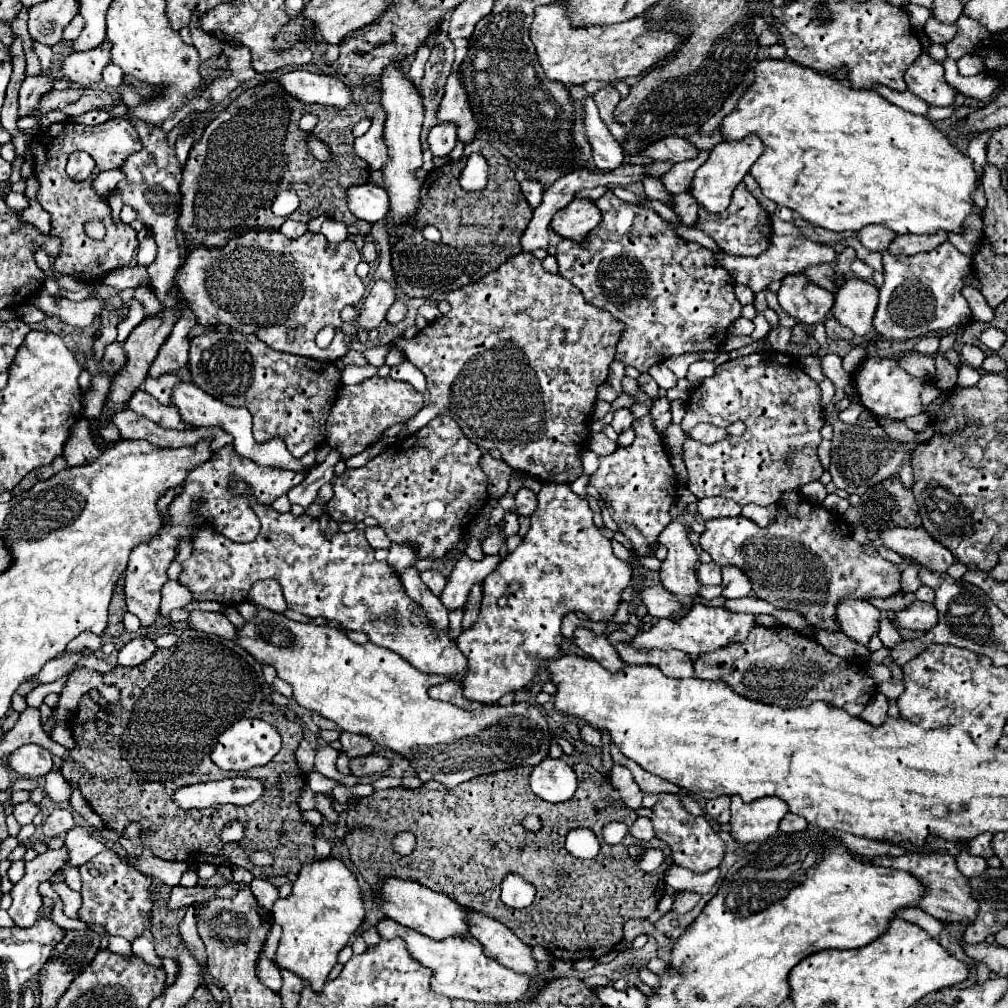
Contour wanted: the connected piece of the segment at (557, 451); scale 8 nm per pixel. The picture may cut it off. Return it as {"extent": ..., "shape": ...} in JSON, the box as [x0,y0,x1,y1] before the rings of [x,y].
{"extent":[364,253,622,483],"shape":[[[518,253],[516,257],[510,257],[506,263],[502,263],[498,269],[494,269],[492,273],[482,277],[480,281],[446,293],[446,301],[450,303],[452,309],[446,315],[442,315],[440,319],[428,323],[428,327],[422,329],[416,337],[412,337],[412,339],[396,337],[392,343],[384,343],[384,345],[378,345],[378,347],[364,349],[364,355],[366,355],[368,363],[376,365],[376,367],[380,367],[384,363],[386,355],[392,349],[400,349],[404,353],[404,357],[410,363],[414,363],[426,375],[428,391],[430,391],[430,403],[408,421],[406,431],[400,433],[400,437],[418,431],[420,427],[424,427],[426,423],[430,423],[438,415],[448,415],[460,425],[462,433],[470,441],[474,441],[480,449],[486,449],[486,451],[498,449],[502,453],[502,461],[506,461],[512,469],[518,469],[520,473],[538,477],[544,483],[572,483],[576,477],[582,475],[582,463],[580,463],[578,451],[580,451],[580,445],[584,445],[588,441],[588,421],[592,419],[592,407],[596,403],[596,391],[608,379],[610,363],[614,361],[614,355],[616,355],[616,341],[622,333],[622,323],[616,321],[610,313],[606,313],[606,311],[590,305],[588,301],[584,301],[582,293],[574,285],[570,285],[562,275],[554,275],[554,273],[544,271],[540,261],[532,253]]]}

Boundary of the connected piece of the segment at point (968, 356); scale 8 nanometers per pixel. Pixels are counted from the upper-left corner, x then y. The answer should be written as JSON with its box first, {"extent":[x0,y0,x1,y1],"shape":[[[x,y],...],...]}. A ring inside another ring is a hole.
{"extent":[962,345,986,369],"shape":[[[964,345],[964,347],[962,347],[962,359],[964,359],[970,367],[974,367],[974,369],[978,369],[978,367],[982,365],[984,357],[986,357],[986,355],[984,355],[978,347],[974,347],[974,345]]]}

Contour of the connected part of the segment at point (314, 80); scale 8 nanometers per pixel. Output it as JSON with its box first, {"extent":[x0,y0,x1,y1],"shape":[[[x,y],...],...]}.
{"extent":[278,69,352,107],"shape":[[[304,69],[288,71],[278,77],[278,83],[304,103],[320,103],[332,107],[348,107],[352,103],[352,89],[334,75],[310,73]]]}

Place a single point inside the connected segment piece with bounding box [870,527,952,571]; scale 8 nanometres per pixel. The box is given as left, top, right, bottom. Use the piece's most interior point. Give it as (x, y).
(914, 542)

